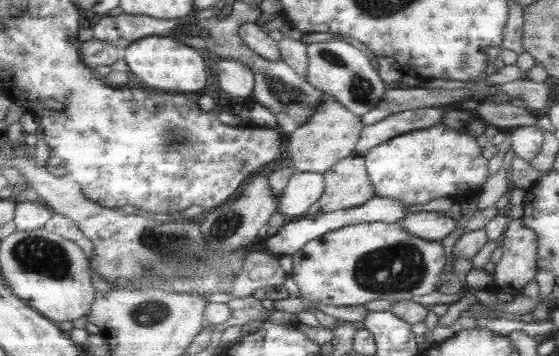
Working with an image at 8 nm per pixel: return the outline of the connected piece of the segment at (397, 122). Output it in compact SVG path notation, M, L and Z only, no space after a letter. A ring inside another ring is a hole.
M437 108L407 110L391 114L380 122L365 126L355 146L354 156L364 157L371 148L401 134L437 126L442 123L443 113Z

